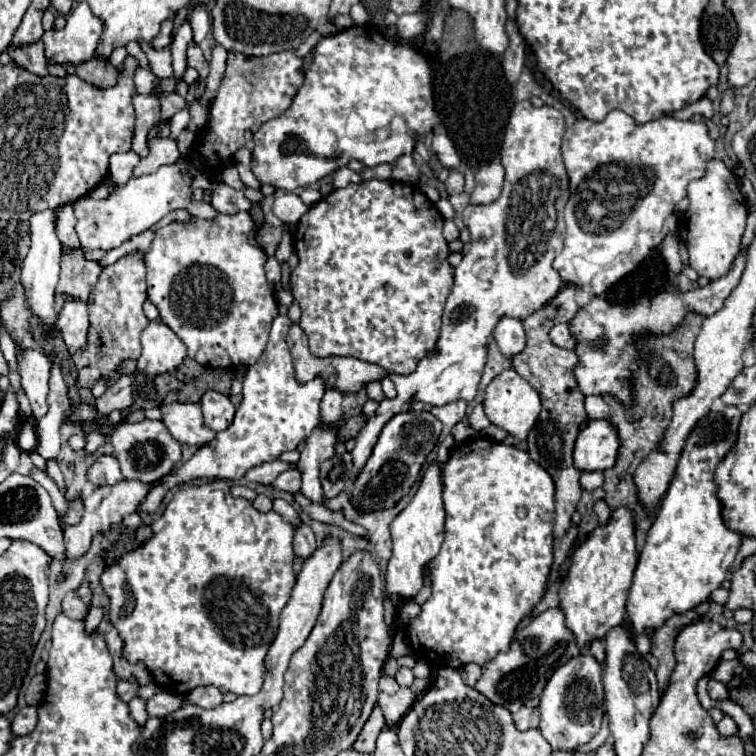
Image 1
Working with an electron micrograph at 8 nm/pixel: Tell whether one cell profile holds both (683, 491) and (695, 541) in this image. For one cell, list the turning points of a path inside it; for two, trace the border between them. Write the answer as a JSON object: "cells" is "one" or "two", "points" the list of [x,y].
{"cells":"one","points":[[692,515]]}

